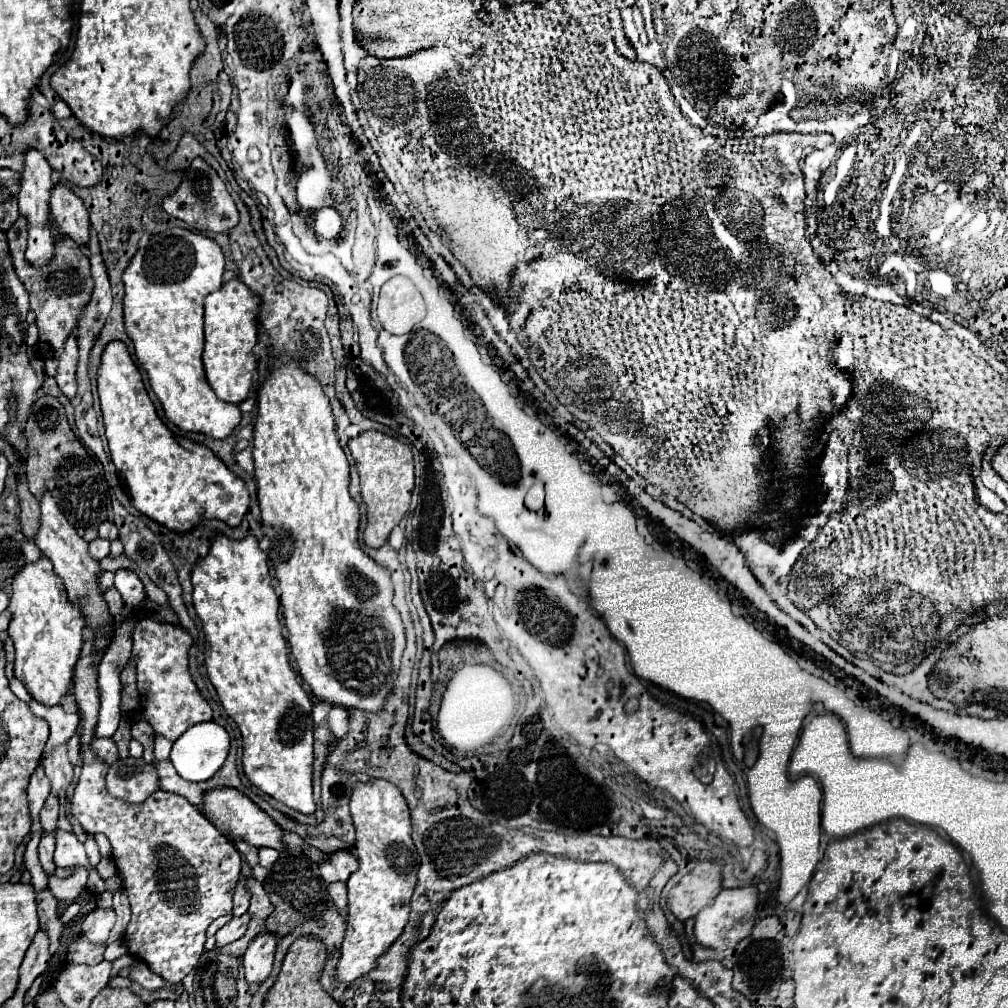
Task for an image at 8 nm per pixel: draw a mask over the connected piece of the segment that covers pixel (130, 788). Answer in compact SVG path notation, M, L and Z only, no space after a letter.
M142 758L116 760L106 774L106 788L126 802L144 802L158 790L158 774Z

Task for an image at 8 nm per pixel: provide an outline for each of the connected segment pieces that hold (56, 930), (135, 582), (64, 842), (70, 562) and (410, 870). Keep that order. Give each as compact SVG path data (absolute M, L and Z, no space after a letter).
M44 888L44 890L36 892L36 906L38 906L38 916L40 916L40 926L48 932L50 952L54 954L58 944L60 944L60 936L62 936L64 926L58 918L58 902L52 896L50 888Z
M118 570L114 580L118 592L122 594L122 600L128 608L138 608L146 600L146 590L142 580L132 570Z
M56 830L56 852L54 852L56 866L88 866L88 858L84 852L84 844L72 834L64 830Z
M44 492L42 498L38 500L38 504L40 504L40 522L38 522L38 530L34 534L34 542L50 558L50 562L54 564L54 572L64 580L68 598L72 602L76 602L76 600L80 602L80 612L88 618L88 624L96 632L96 628L102 626L104 620L108 620L108 616L110 616L108 606L98 590L98 580L96 580L98 562L88 554L88 544L78 536L74 526L68 524L68 520L58 510L50 492Z
M386 780L356 782L350 796L350 812L356 828L354 854L360 868L348 878L348 928L340 948L334 978L352 982L376 966L376 958L402 934L410 898L416 888L420 856L410 836L410 812L400 790Z

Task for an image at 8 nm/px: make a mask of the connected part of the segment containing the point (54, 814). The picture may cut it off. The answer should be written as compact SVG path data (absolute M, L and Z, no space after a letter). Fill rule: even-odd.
M52 794L44 802L44 808L40 812L40 824L48 832L56 830L56 824L58 824L58 798L52 796Z

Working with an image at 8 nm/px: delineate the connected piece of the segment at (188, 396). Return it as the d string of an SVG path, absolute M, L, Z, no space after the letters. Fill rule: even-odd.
M176 228L176 234L158 234L148 240L146 248L140 248L132 256L128 268L124 270L124 326L126 334L134 342L134 352L138 362L148 374L148 382L158 396L166 418L186 432L204 432L212 438L226 438L234 426L240 422L240 408L218 400L210 388L204 368L202 368L202 348L204 348L204 296L222 286L224 274L224 254L222 248L208 236Z

